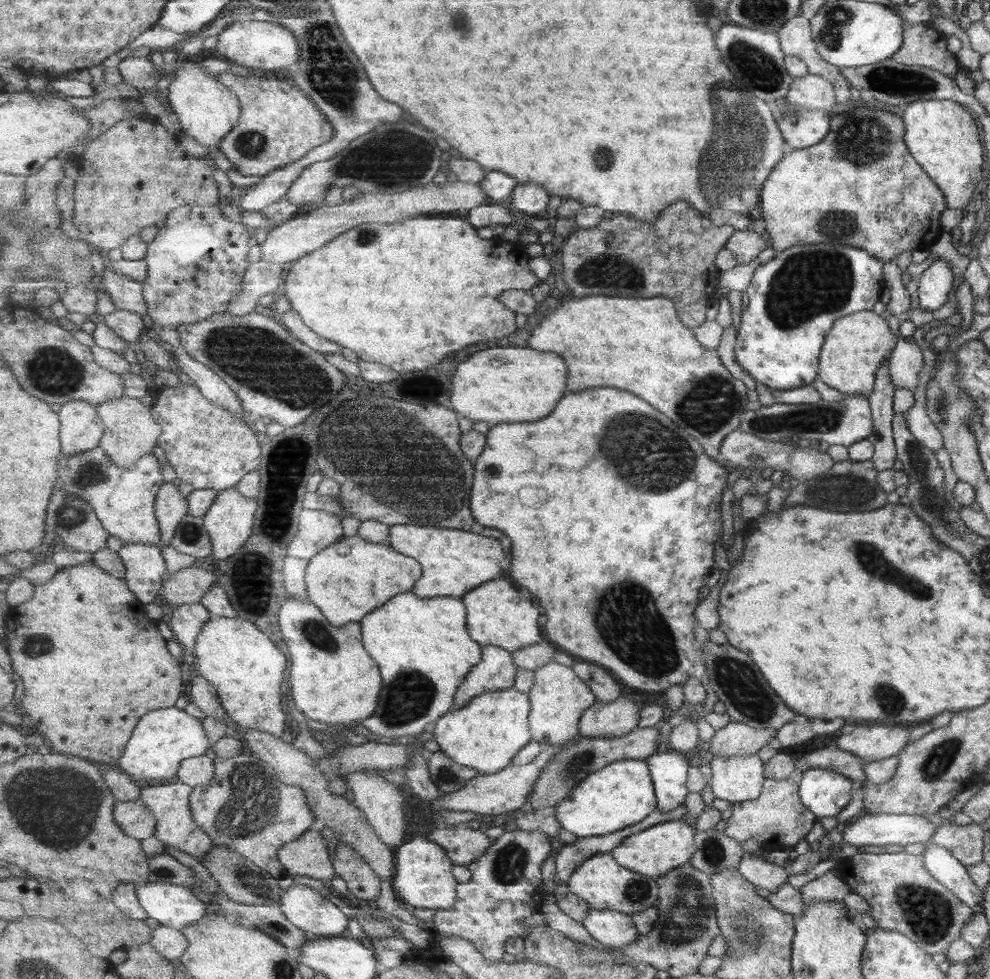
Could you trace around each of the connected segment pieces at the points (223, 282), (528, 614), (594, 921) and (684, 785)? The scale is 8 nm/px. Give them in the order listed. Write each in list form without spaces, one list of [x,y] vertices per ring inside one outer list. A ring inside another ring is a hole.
[[[184,205],[169,214],[164,227],[148,243],[146,261],[148,278],[142,283],[148,315],[161,327],[176,328],[182,324],[195,324],[228,310],[229,303],[242,292],[241,283],[250,267],[249,237],[252,231],[241,222],[227,220],[220,205]]]
[[[495,580],[479,586],[479,590],[471,590],[461,598],[467,602],[467,626],[470,636],[483,648],[493,645],[501,647],[509,653],[537,645],[543,640],[544,632],[539,626],[541,612],[529,602],[521,600],[521,592],[509,580]]]
[[[590,909],[583,925],[605,947],[623,948],[634,944],[641,933],[632,916],[618,910]]]
[[[657,753],[649,757],[646,764],[650,767],[658,810],[670,812],[682,806],[689,794],[688,779],[693,760],[683,753]]]

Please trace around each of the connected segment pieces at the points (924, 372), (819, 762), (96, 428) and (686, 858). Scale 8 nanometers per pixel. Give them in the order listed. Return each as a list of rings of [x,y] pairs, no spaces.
[[[926,324],[920,325],[911,335],[913,337],[913,343],[915,343],[921,351],[923,368],[917,373],[917,384],[914,390],[912,390],[914,403],[904,413],[904,418],[906,427],[913,435],[913,438],[923,444],[925,448],[934,452],[937,448],[942,447],[942,436],[927,417],[924,393],[926,391],[927,382],[929,381],[929,373],[934,367],[937,353],[931,352],[928,348],[928,344],[923,342],[922,333],[925,326]]]
[[[821,748],[821,750],[813,750],[809,754],[801,756],[798,760],[799,764],[807,764],[808,769],[826,769],[827,771],[835,771],[839,774],[845,775],[855,781],[864,783],[865,775],[861,759],[845,752],[839,748]]]
[[[71,400],[61,406],[60,434],[64,456],[75,456],[102,444],[106,427],[96,408],[90,402],[81,400]]]
[[[667,821],[651,826],[643,832],[628,836],[612,854],[621,866],[659,879],[671,870],[690,862],[693,856],[693,828],[685,822]]]

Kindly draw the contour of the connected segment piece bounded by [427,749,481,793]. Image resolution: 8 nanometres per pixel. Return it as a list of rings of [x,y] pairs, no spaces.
[[[437,749],[429,758],[428,770],[432,781],[444,792],[450,793],[462,789],[472,778],[481,775],[475,768],[463,766]]]

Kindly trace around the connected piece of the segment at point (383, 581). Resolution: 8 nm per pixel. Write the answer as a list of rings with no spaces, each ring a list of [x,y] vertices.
[[[358,534],[343,536],[322,552],[310,560],[307,586],[311,602],[327,614],[333,626],[361,622],[369,612],[387,604],[393,597],[412,591],[423,576],[422,563],[415,558],[395,550],[389,542],[369,542]]]

